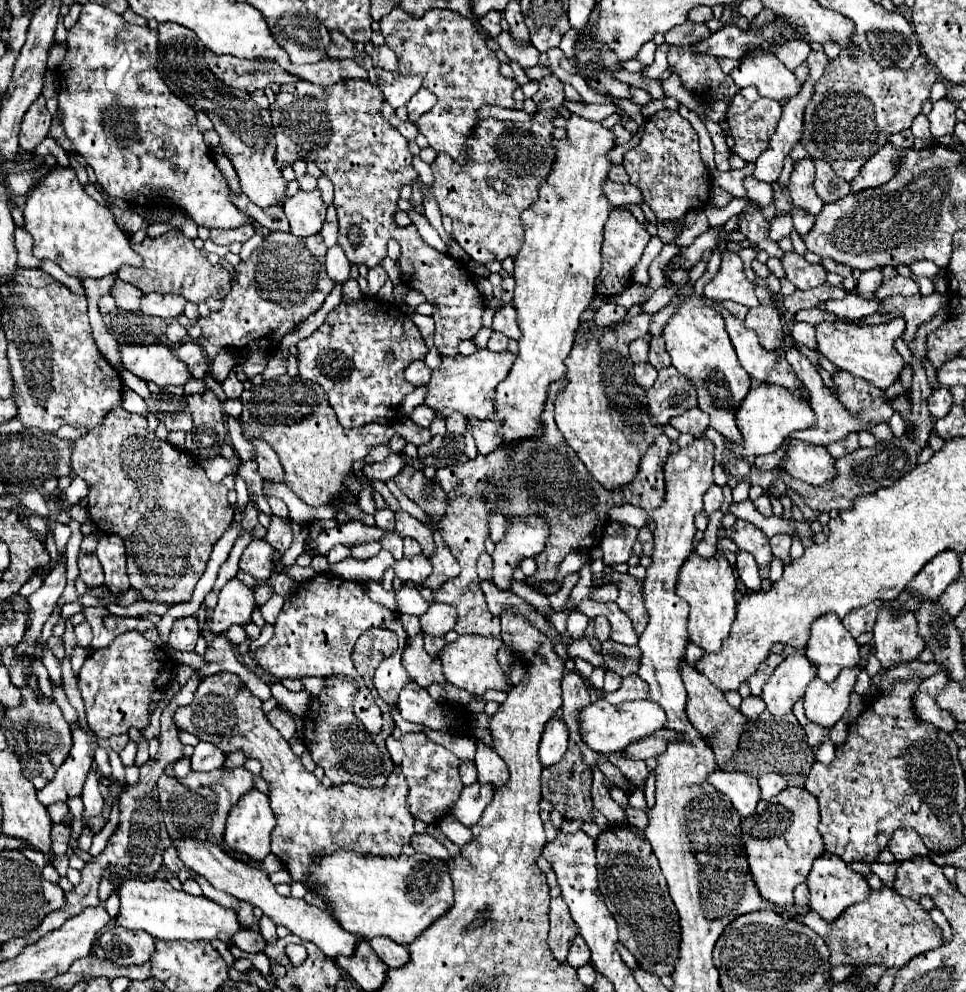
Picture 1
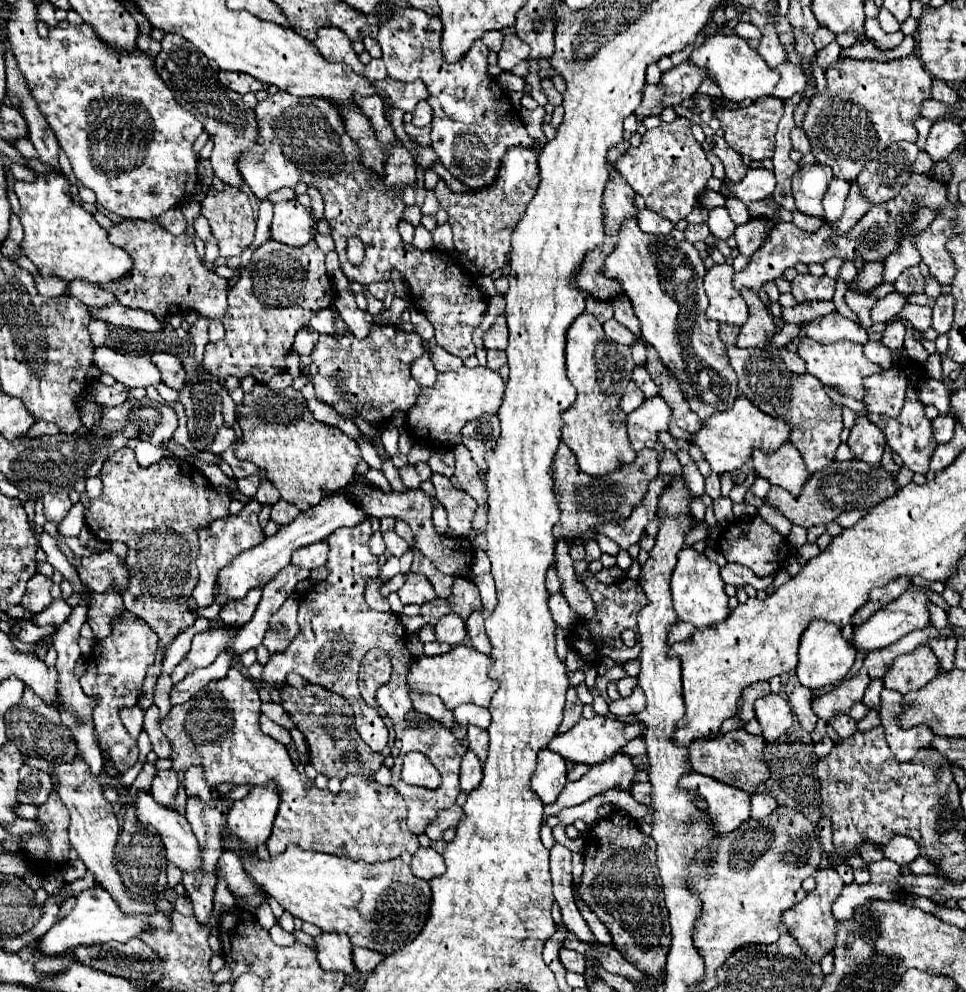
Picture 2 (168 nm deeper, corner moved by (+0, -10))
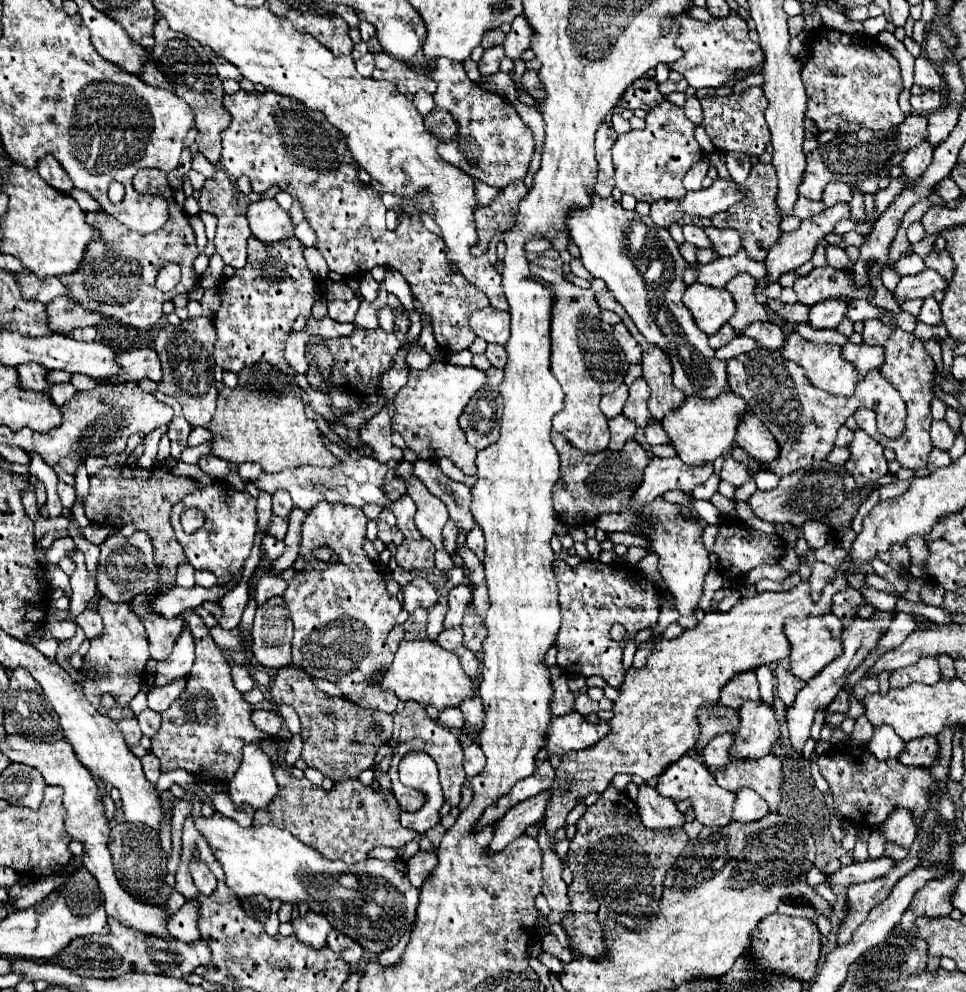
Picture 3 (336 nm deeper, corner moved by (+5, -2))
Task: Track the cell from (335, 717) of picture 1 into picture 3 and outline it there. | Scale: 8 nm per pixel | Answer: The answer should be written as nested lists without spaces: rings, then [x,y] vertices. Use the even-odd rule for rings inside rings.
[[[294,666],[278,670],[278,676],[270,684],[270,696],[272,696],[272,702],[290,704],[298,712],[300,724],[302,724],[300,736],[304,740],[302,760],[308,766],[322,770],[324,776],[330,776],[334,780],[338,780],[344,772],[350,776],[358,776],[362,770],[370,768],[376,756],[375,751],[379,748],[378,745],[392,736],[393,716],[391,714],[374,708],[356,706],[346,698],[342,706],[342,698],[330,700],[328,694],[314,688],[314,684],[310,682],[310,676],[306,676],[300,668],[294,668]],[[376,723],[381,727],[379,735],[372,732],[372,726]]]

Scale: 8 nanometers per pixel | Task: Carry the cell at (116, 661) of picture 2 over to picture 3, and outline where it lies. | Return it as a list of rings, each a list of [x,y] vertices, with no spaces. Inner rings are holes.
[[[100,598],[98,604],[100,616],[104,620],[104,630],[100,636],[90,640],[90,650],[84,656],[82,668],[80,668],[80,686],[88,698],[88,702],[104,716],[112,718],[114,724],[118,726],[118,730],[124,736],[124,742],[134,748],[140,744],[142,732],[138,726],[138,720],[132,714],[126,714],[126,706],[128,702],[140,692],[140,684],[144,680],[144,666],[150,660],[150,652],[148,652],[148,634],[146,628],[142,624],[142,620],[132,612],[132,608],[124,602],[108,602],[108,598]],[[102,694],[112,694],[118,700],[118,706],[112,710],[106,710],[100,706],[100,696]]]

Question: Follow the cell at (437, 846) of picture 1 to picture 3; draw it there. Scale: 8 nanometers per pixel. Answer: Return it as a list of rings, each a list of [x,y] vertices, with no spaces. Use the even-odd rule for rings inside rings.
[[[420,850],[418,854],[414,854],[412,858],[408,858],[406,862],[406,874],[410,878],[410,882],[420,888],[424,884],[424,880],[428,878],[428,874],[434,870],[434,866],[438,864],[438,858],[436,858],[436,852],[432,850]]]

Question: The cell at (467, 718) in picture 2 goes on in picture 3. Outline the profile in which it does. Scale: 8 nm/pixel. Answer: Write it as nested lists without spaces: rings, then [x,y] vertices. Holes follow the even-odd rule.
[[[448,708],[448,710],[440,712],[438,720],[440,720],[444,726],[452,728],[452,730],[460,730],[460,728],[464,726],[464,716],[462,716],[462,712],[460,712],[458,708]]]

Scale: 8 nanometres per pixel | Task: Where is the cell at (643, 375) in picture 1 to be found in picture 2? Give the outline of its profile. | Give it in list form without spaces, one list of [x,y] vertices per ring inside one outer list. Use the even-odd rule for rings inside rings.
[[[629,382],[623,398],[619,400],[619,408],[621,408],[625,414],[629,414],[629,412],[637,410],[637,408],[643,404],[643,400],[645,400],[645,396],[641,394],[639,386],[637,386],[635,382]]]

